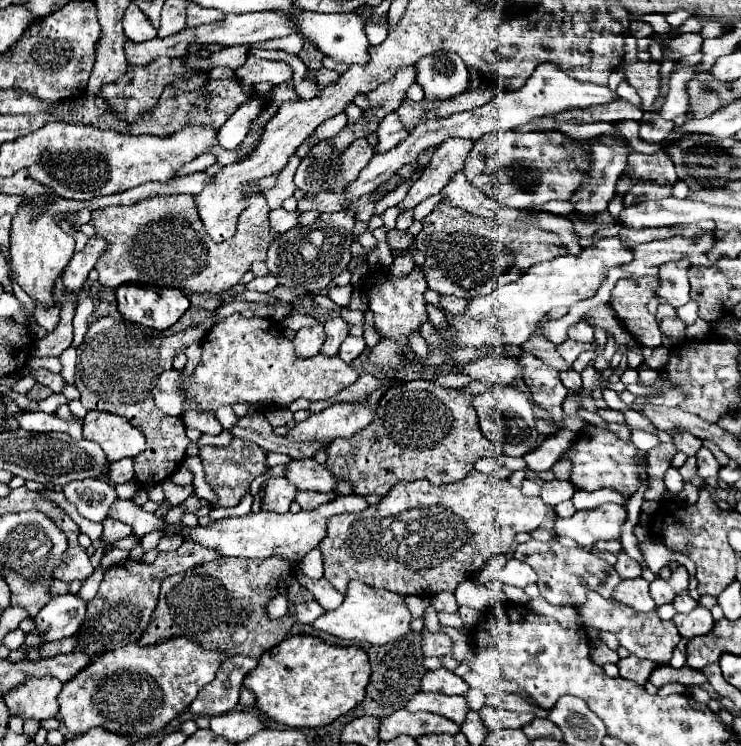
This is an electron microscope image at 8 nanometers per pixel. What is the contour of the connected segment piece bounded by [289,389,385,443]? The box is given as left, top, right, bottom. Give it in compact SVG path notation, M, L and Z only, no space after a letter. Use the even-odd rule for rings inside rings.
M377 389L375 393L371 393L367 401L361 401L359 405L347 405L347 403L331 405L325 411L315 413L309 419L297 423L289 439L303 443L311 441L311 437L327 441L333 441L337 437L351 437L353 433L357 433L359 429L367 427L373 421L379 397L383 393L385 389Z

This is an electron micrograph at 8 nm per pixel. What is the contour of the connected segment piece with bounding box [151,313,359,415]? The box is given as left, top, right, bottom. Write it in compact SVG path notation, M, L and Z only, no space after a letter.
M235 313L215 325L203 345L201 361L191 377L181 377L179 371L163 371L153 393L155 405L167 415L181 415L183 413L183 397L177 393L179 383L185 383L189 391L189 399L197 401L205 411L213 411L221 405L233 403L253 403L253 405L273 405L273 407L287 407L299 397L307 401L321 401L333 397L337 391L345 389L347 385L357 381L357 371L343 363L339 357L295 357L295 347L289 339L285 339L283 329L261 317L245 319L243 315Z

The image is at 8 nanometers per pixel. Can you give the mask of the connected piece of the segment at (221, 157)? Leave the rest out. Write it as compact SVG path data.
M219 144L213 146L211 153L217 157L217 163L223 165L223 167L229 165L229 163L235 163L235 161L237 161L237 151L225 151L225 149L221 149Z

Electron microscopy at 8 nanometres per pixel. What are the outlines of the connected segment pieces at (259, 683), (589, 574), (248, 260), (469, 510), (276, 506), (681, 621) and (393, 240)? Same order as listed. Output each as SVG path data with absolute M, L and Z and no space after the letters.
M293 635L283 639L277 647L261 655L259 665L247 673L245 687L249 687L257 697L257 707L275 719L277 723L283 723L287 727L323 727L333 723L337 717L351 711L355 705L359 705L365 697L365 687L371 677L371 665L369 657L361 647L339 647L329 645L319 637L311 635Z
M531 539L523 545L517 545L513 555L517 559L523 559L527 565L531 565L535 569L535 573L539 577L537 587L551 605L565 605L565 607L579 609L583 605L583 601L587 599L587 591L595 591L601 597L607 597L607 601L609 601L609 599L613 599L615 585L619 585L619 581L621 581L617 571L599 555L585 551L581 547L563 547L555 539L549 543Z
M153 195L133 205L119 205L119 207L111 205L107 209L95 209L91 223L97 227L97 233L105 237L109 243L107 251L99 257L95 265L99 273L99 283L111 289L117 289L123 283L139 283L139 285L157 285L157 287L177 287L185 293L229 291L241 281L243 273L251 269L253 261L265 261L265 253L271 241L277 239L277 235L269 231L267 213L269 207L263 195L247 197L247 207L239 215L235 237L223 243L213 243L207 235L199 233L199 213L193 195Z
M471 471L457 483L439 487L427 481L399 481L377 505L359 513L343 513L327 519L327 537L319 543L325 579L329 579L339 593L347 591L349 581L363 581L371 587L383 587L399 595L433 597L441 591L455 591L459 583L473 579L493 555L511 553L517 533L531 533L539 527L547 527L553 537L557 537L555 527L545 525L545 515L551 513L553 507L545 505L541 497L525 497L521 489L509 485L509 481L477 471Z
M271 477L265 483L265 499L261 509L263 511L277 511L285 513L289 511L289 505L295 501L297 489L287 481L287 477Z
M695 607L687 615L675 615L671 621L679 629L679 635L685 637L685 639L691 639L691 637L697 637L697 635L707 635L715 625L711 611L703 609L703 607Z
M391 229L387 231L387 243L393 251L407 251L413 247L415 237L407 231L399 231L399 229Z

